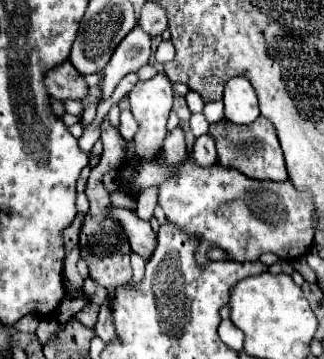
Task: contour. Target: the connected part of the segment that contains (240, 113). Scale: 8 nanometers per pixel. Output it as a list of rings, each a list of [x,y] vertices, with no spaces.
[[[233,77],[223,95],[225,119],[237,125],[249,125],[259,117],[259,103],[251,83],[245,77]]]

